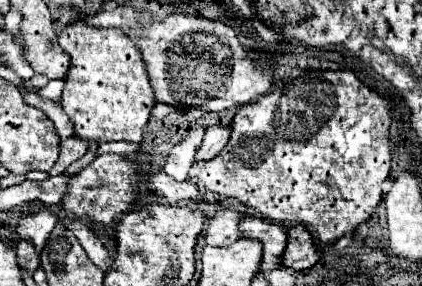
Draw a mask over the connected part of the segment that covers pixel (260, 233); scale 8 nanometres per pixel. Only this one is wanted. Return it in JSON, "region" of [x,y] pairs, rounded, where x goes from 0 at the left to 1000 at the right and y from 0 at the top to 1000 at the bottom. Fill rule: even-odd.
{"region":[[[578,748],[564,804],[573,832],[588,839],[611,839],[626,860],[621,881],[621,923],[616,944],[640,944],[640,937],[664,937],[659,902],[668,902],[668,874],[678,867],[678,804],[659,783],[640,783],[621,762],[602,762]]]}

